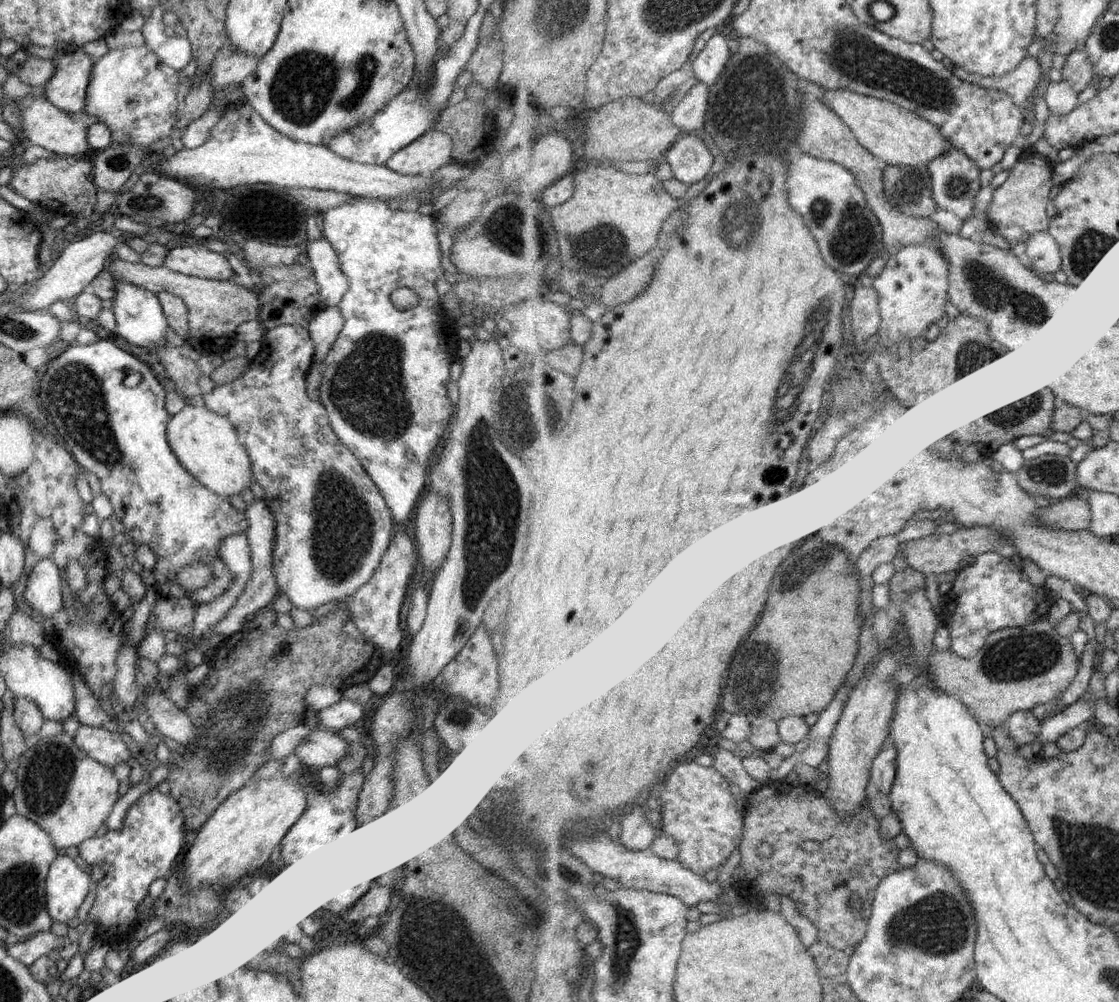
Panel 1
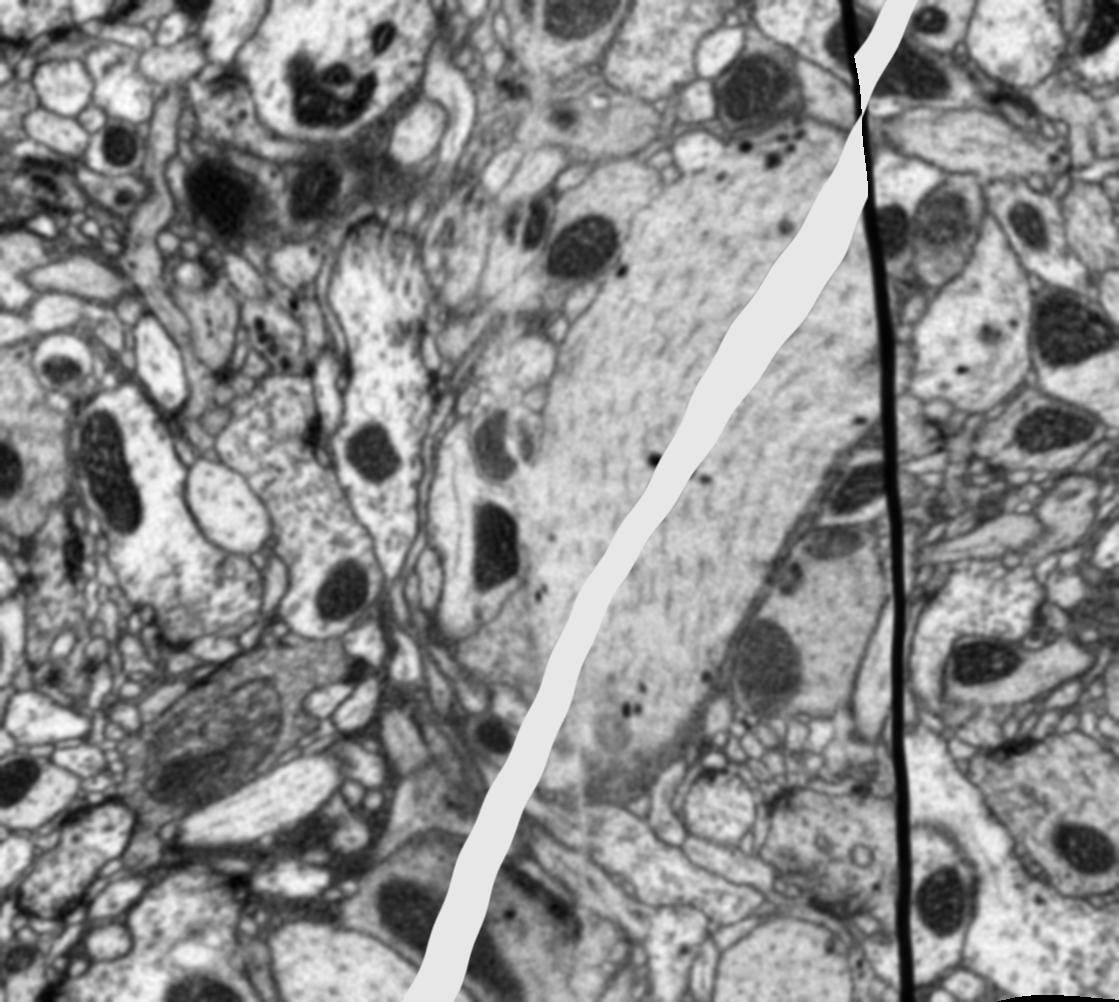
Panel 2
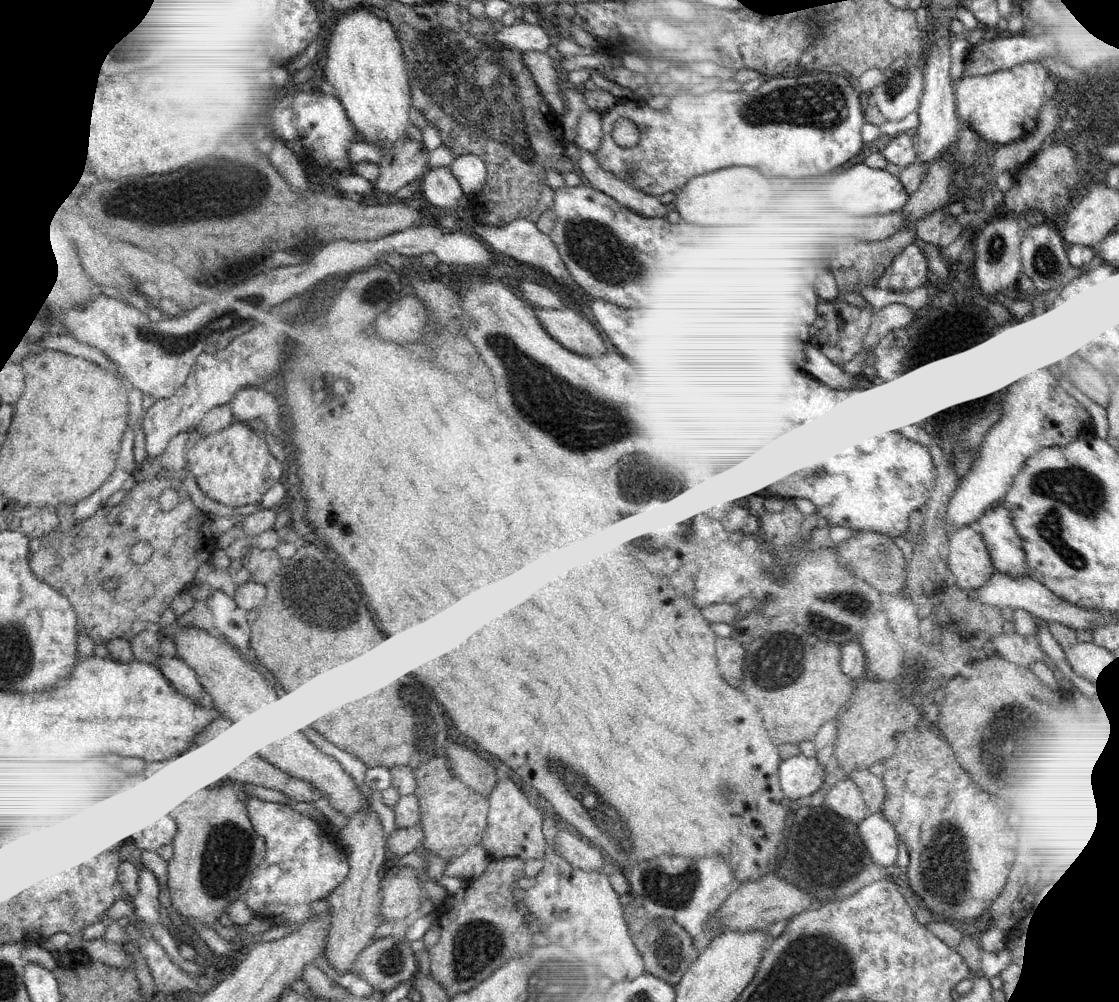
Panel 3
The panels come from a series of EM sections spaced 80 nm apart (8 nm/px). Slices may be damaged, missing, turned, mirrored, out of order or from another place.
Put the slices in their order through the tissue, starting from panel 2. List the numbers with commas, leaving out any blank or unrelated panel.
2, 3, 1

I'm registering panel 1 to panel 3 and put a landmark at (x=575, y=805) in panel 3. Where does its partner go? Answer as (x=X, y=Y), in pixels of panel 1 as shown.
(x=820, y=360)

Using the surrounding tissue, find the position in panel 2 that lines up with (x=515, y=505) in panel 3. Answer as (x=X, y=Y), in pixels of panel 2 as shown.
(x=576, y=530)

